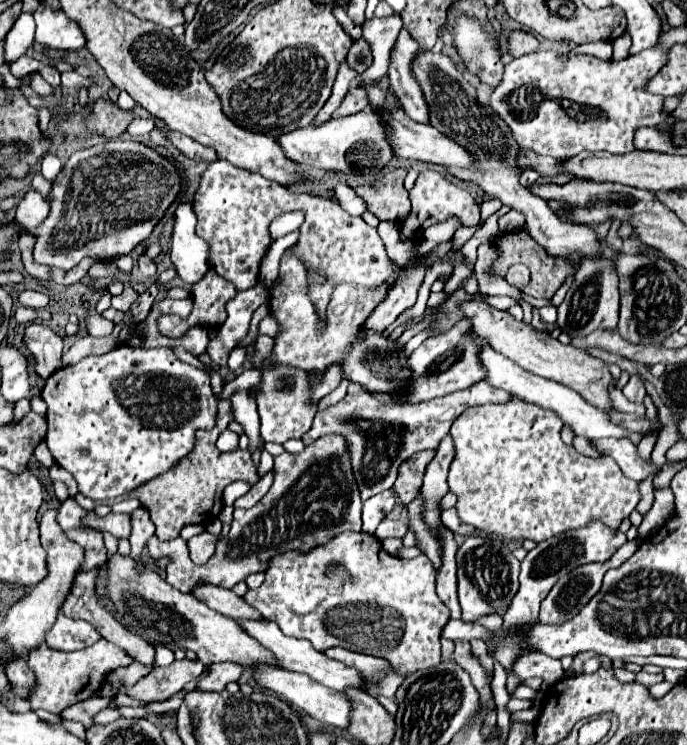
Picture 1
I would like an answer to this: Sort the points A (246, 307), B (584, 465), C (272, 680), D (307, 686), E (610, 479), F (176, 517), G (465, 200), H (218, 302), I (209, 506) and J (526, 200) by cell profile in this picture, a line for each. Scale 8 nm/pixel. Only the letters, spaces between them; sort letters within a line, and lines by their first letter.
A
B E
C D
F I
G
H
J

